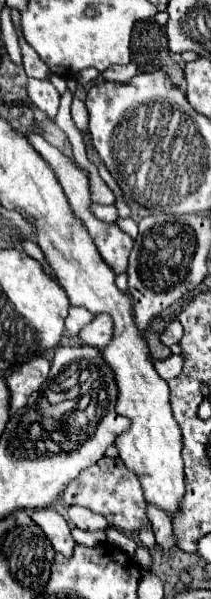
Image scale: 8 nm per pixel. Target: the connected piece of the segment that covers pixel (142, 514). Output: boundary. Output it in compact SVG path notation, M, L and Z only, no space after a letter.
M104 456L94 466L82 470L82 474L62 490L62 500L66 506L78 504L78 506L84 506L96 514L102 514L110 526L118 526L120 530L130 532L130 534L138 532L142 524L148 524L146 500L144 500L142 486L138 482L136 474L126 470L126 466L122 466L120 458Z

